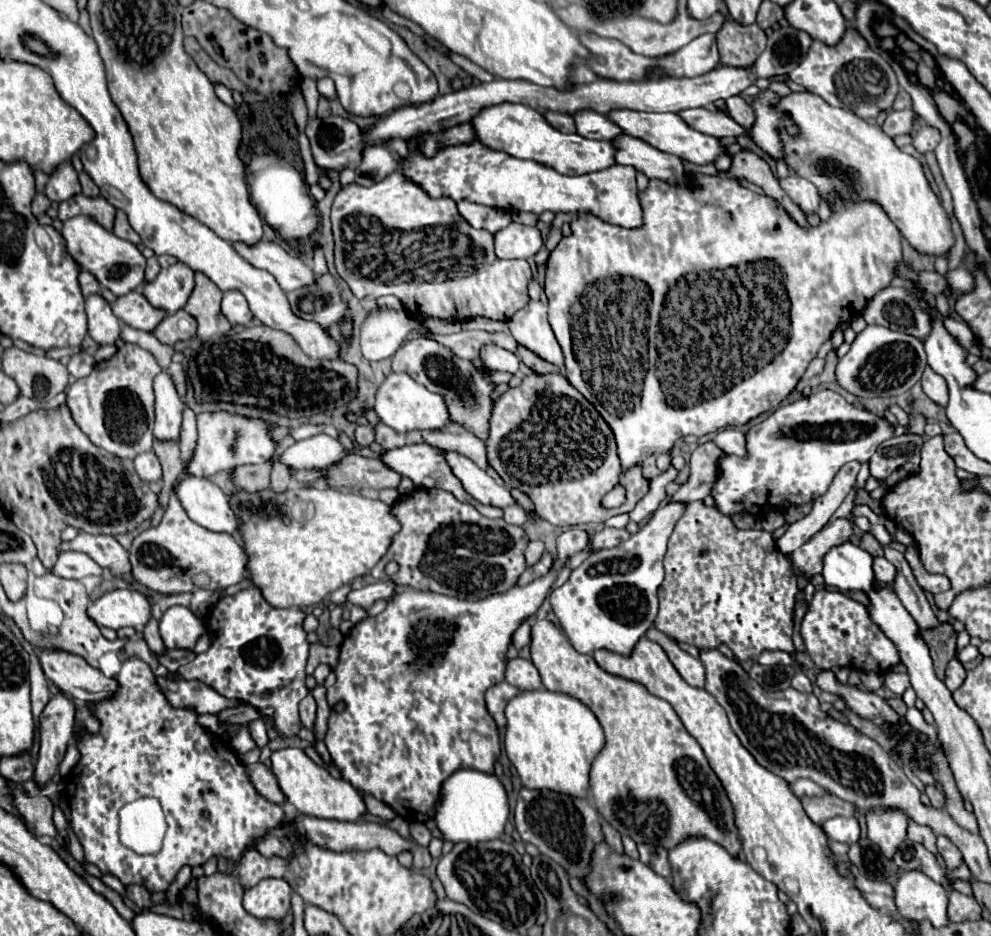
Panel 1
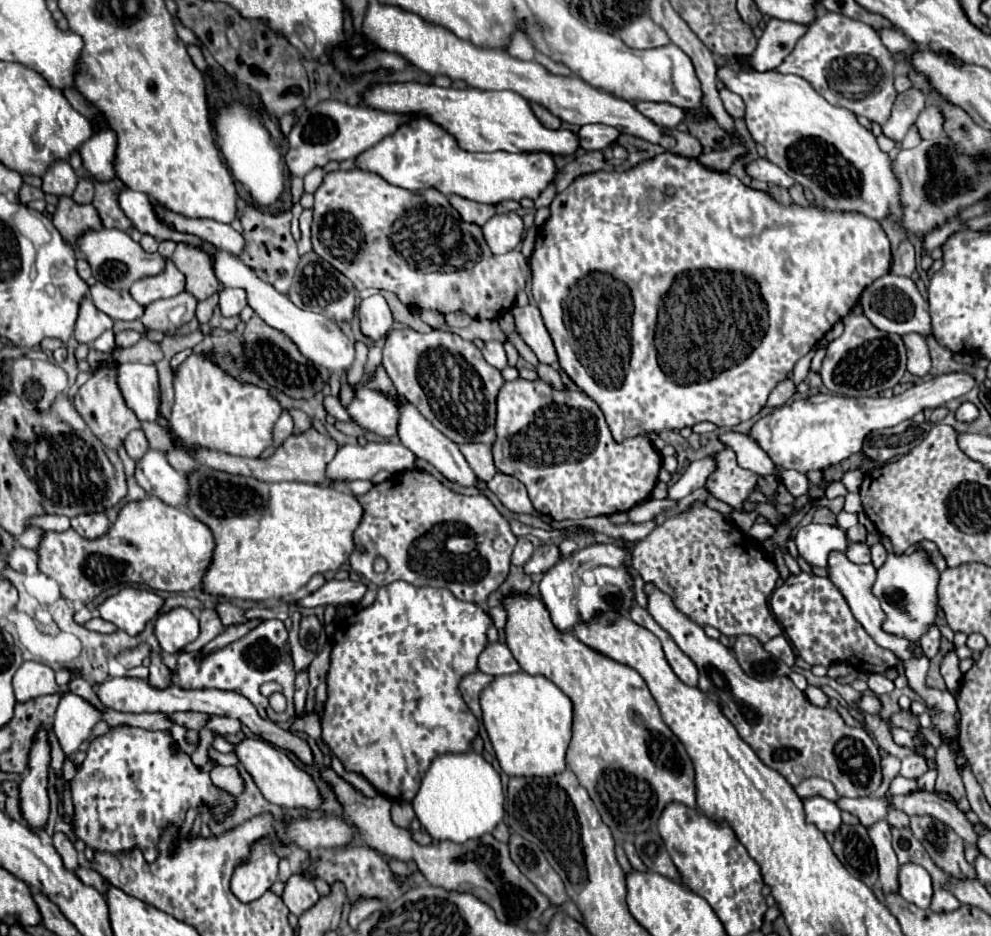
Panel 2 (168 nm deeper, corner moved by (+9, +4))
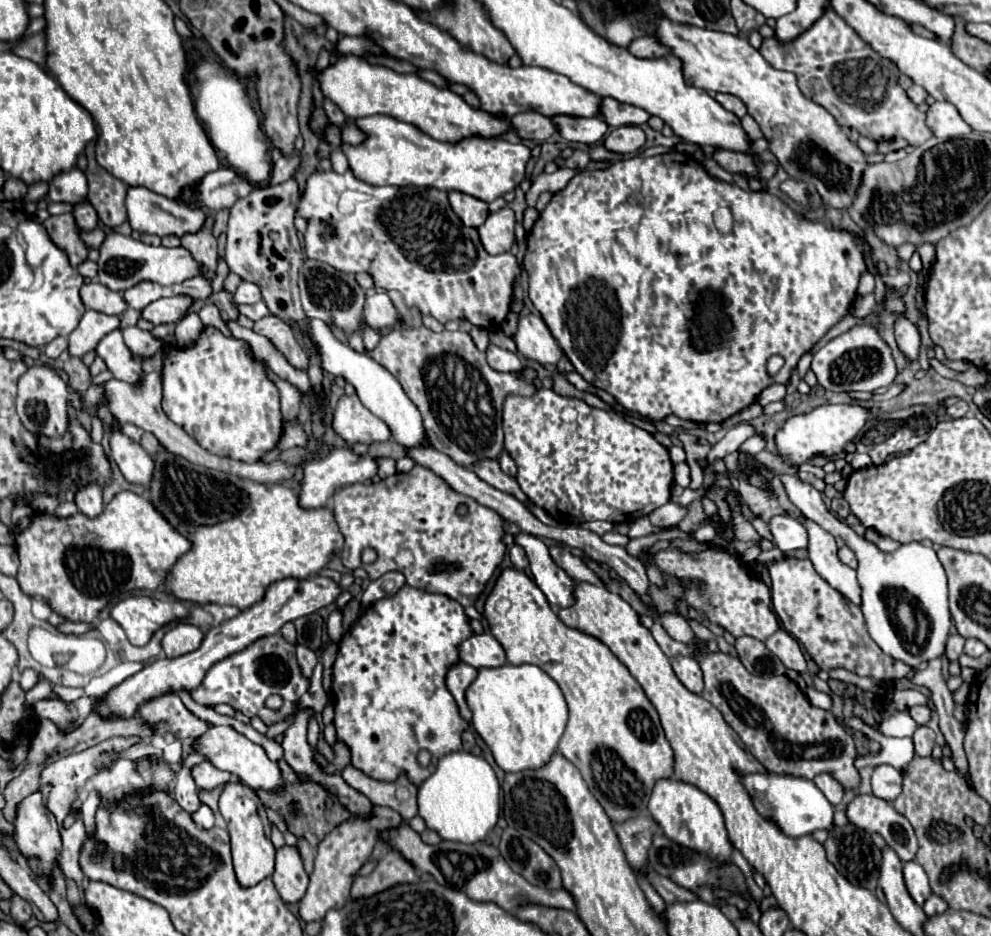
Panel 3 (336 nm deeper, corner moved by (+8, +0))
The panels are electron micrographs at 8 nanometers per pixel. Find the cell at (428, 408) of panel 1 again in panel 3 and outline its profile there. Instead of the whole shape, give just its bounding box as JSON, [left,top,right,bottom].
[332,395,392,447]

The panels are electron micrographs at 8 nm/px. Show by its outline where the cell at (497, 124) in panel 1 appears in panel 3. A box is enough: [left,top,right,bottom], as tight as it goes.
[310,55,510,141]

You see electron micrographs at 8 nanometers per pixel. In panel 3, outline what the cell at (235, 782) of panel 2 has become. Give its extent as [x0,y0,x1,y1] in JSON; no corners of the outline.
[192,761,230,789]

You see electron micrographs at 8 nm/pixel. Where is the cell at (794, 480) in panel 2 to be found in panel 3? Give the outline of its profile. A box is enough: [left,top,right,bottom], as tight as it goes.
[782,475,952,667]

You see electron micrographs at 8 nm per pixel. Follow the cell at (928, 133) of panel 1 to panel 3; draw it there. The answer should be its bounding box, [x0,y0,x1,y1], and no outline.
[928,101,970,139]

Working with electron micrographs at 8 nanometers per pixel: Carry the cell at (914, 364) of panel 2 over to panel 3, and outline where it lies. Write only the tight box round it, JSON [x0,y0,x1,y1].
[894,317,920,359]

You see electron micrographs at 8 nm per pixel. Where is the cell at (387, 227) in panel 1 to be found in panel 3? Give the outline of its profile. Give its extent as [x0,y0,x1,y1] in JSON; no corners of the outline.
[296,169,522,331]

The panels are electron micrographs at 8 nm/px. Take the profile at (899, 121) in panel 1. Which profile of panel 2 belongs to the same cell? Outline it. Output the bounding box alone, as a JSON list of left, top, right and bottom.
[883,89,925,141]

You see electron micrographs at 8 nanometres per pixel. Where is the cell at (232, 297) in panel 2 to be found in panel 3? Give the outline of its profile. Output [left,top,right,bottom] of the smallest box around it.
[234,281,262,305]

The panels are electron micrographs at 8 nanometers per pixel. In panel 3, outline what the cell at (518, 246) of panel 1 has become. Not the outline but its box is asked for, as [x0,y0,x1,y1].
[478,207,514,255]

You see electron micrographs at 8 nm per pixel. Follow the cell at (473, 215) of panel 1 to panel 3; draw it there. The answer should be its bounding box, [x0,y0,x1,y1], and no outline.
[448,191,490,227]

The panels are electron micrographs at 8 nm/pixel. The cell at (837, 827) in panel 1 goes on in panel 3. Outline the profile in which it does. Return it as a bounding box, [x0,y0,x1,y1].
[740,771,834,839]

